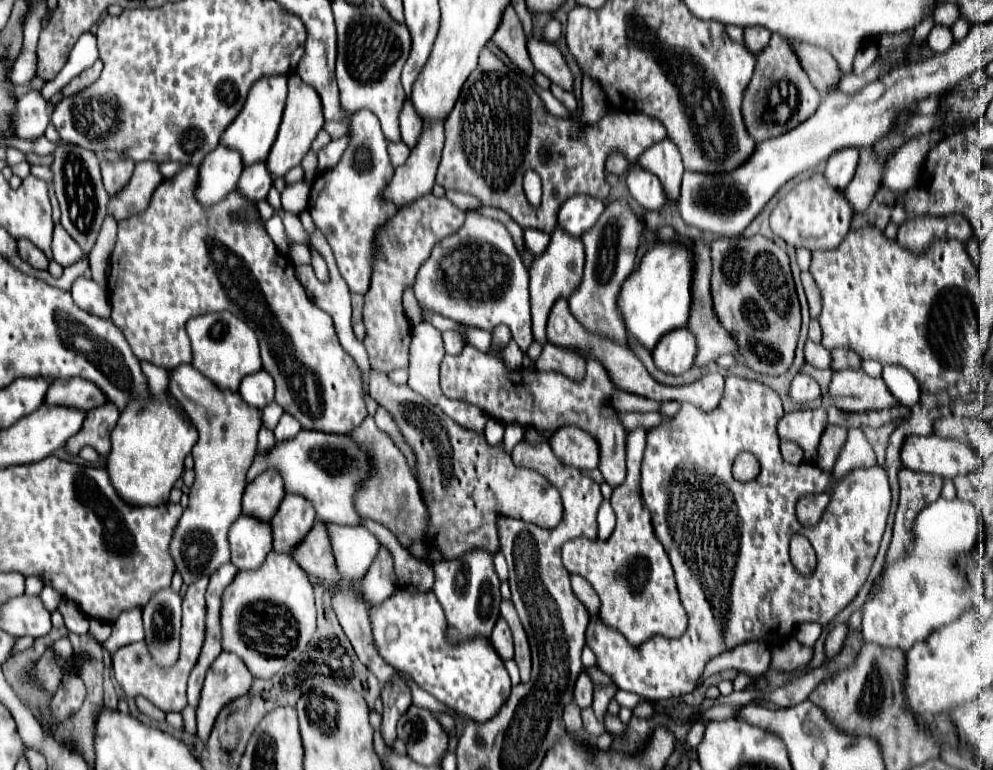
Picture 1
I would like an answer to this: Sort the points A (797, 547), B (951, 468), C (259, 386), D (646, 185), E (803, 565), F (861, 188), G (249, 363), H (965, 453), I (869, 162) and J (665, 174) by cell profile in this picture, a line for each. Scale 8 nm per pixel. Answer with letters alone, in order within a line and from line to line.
A E
B H
C
D
F I
G
J

